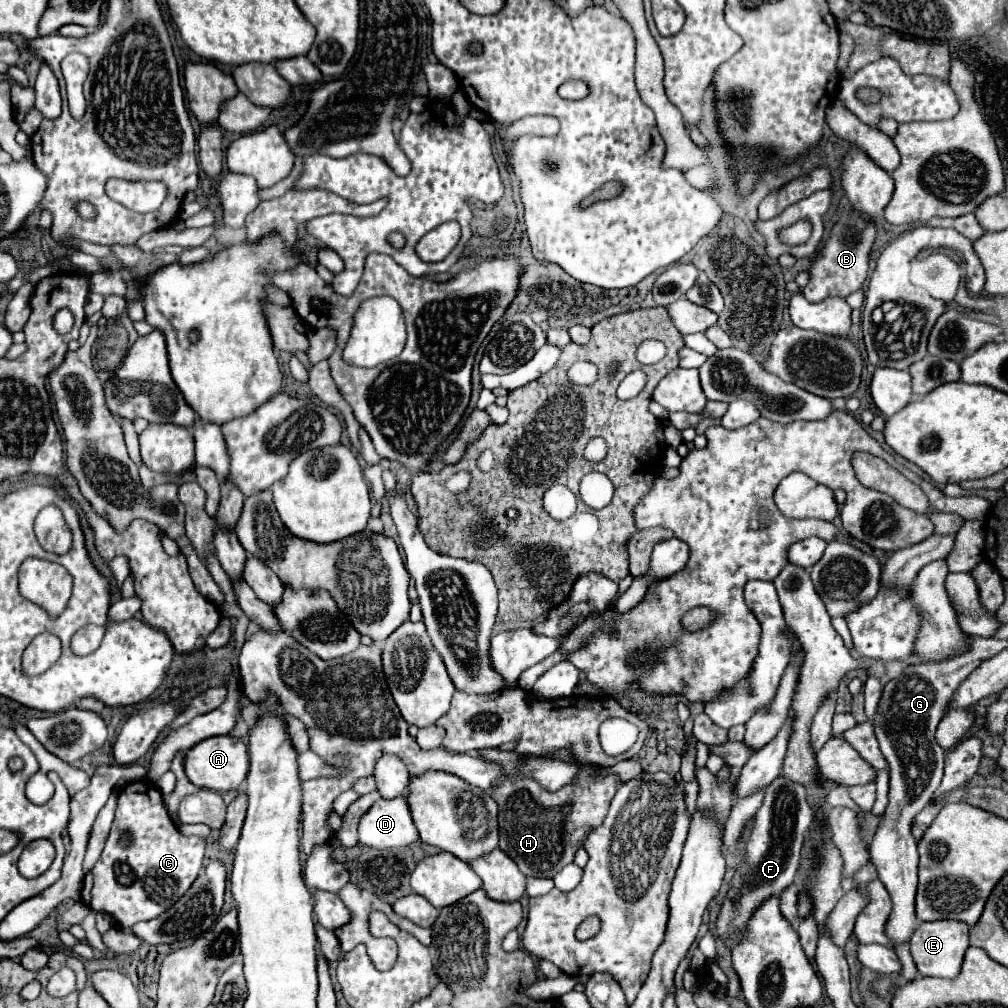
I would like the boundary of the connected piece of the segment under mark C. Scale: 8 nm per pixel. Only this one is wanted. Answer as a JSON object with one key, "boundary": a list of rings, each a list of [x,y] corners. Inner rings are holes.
{"boundary":[[[130,782],[120,790],[116,818],[106,838],[104,852],[96,866],[86,874],[84,898],[86,906],[110,914],[122,930],[130,930],[138,922],[152,920],[166,912],[196,880],[202,858],[204,838],[184,836],[164,812],[160,790],[148,782]],[[124,830],[132,832],[132,846],[122,848],[118,838]]]}

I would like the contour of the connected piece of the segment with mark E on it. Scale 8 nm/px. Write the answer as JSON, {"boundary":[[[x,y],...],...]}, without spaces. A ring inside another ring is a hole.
{"boundary":[[[936,920],[936,922],[922,922],[910,940],[910,952],[914,956],[914,964],[922,976],[940,976],[940,978],[954,978],[960,972],[962,958],[968,944],[970,926],[958,920]]]}

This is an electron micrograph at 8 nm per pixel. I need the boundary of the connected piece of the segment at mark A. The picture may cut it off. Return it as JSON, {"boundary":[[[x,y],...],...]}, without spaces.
{"boundary":[[[212,736],[208,740],[202,740],[200,744],[192,746],[184,756],[184,772],[192,784],[198,788],[208,788],[214,792],[228,792],[236,790],[242,780],[248,774],[248,752],[246,744],[240,738],[232,736]]]}

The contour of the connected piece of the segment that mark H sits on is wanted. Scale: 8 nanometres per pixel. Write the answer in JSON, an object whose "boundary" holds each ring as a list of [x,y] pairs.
{"boundary":[[[492,748],[482,750],[480,758],[494,760],[502,768],[512,770],[502,772],[508,776],[500,776],[492,790],[492,798],[498,804],[498,824],[500,824],[498,848],[518,864],[524,876],[554,878],[564,866],[574,862],[574,854],[584,844],[588,832],[592,832],[592,828],[602,824],[610,800],[616,792],[616,780],[612,776],[592,780],[592,772],[596,770],[596,766],[582,766],[576,784],[566,786],[558,792],[546,792],[534,780],[516,776],[518,756],[514,752],[502,752]]]}

